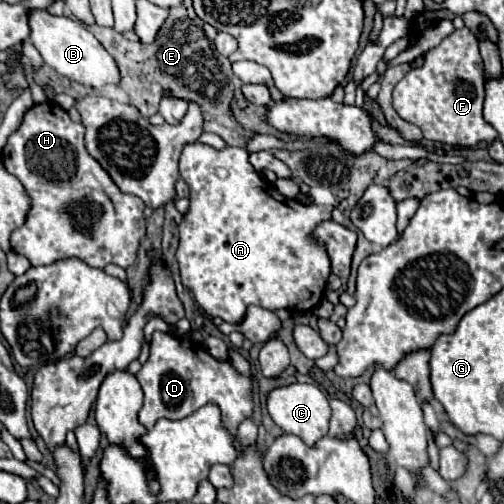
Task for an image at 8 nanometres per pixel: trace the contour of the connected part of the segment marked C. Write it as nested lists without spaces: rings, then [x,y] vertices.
[[[291,384],[285,388],[275,388],[269,394],[267,400],[267,410],[277,426],[281,426],[287,434],[299,436],[307,446],[315,446],[317,440],[327,436],[329,432],[329,418],[331,418],[331,408],[327,396],[313,384]]]

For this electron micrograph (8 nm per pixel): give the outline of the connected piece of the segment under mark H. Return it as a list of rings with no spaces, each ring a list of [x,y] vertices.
[[[49,100],[27,110],[21,126],[11,134],[7,146],[1,152],[3,166],[23,184],[31,198],[27,220],[23,226],[11,232],[11,248],[13,252],[29,258],[33,266],[53,264],[63,258],[79,258],[95,268],[105,268],[107,264],[119,264],[127,268],[137,260],[139,240],[145,236],[145,204],[131,194],[123,194],[115,186],[109,174],[85,150],[83,134],[85,128],[77,122],[71,122],[69,114],[59,104]]]

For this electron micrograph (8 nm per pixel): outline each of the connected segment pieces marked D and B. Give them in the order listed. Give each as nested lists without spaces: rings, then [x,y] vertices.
[[[163,332],[153,334],[151,356],[139,370],[137,380],[145,392],[145,404],[139,412],[139,422],[147,430],[151,430],[159,418],[181,420],[201,406],[215,402],[223,412],[223,424],[235,432],[243,420],[251,418],[255,406],[251,376],[239,374],[231,360],[215,360],[199,342]]]
[[[33,10],[29,16],[31,26],[31,42],[43,56],[45,64],[57,70],[61,76],[79,82],[89,88],[101,88],[105,84],[119,86],[119,68],[115,58],[101,46],[101,42],[79,22],[65,18],[65,16],[53,16],[47,10]]]

